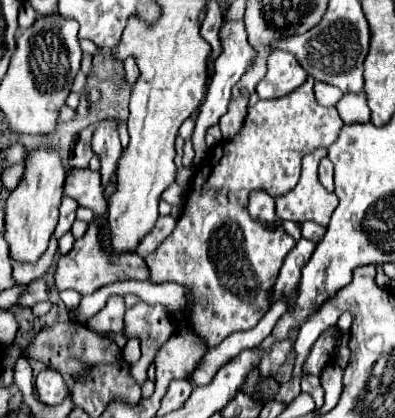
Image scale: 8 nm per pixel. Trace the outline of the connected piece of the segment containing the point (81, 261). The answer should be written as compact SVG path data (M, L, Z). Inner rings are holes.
M94 218L88 224L86 234L76 240L74 248L66 254L60 256L58 260L58 270L56 270L56 286L58 290L72 288L80 294L92 294L98 288L120 282L120 280L148 280L148 268L144 268L144 260L138 256L138 252L114 252L114 248L104 248L102 244L102 232L108 232L108 226L104 220Z

